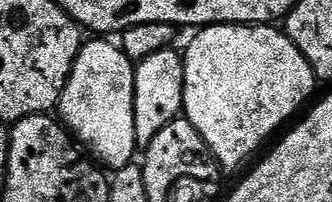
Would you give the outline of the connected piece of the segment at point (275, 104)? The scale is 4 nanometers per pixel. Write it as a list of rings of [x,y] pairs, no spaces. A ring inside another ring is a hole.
[[[208,24],[194,36],[194,41],[187,46],[184,51],[184,82],[182,83],[182,112],[184,119],[192,122],[192,126],[196,126],[196,130],[200,134],[200,138],[204,138],[204,142],[210,148],[210,153],[214,159],[218,161],[218,167],[223,173],[234,172],[310,95],[314,92],[314,84],[316,85],[316,77],[310,68],[309,62],[304,58],[304,54],[300,54],[298,47],[286,37],[285,31],[274,29],[270,24]]]

